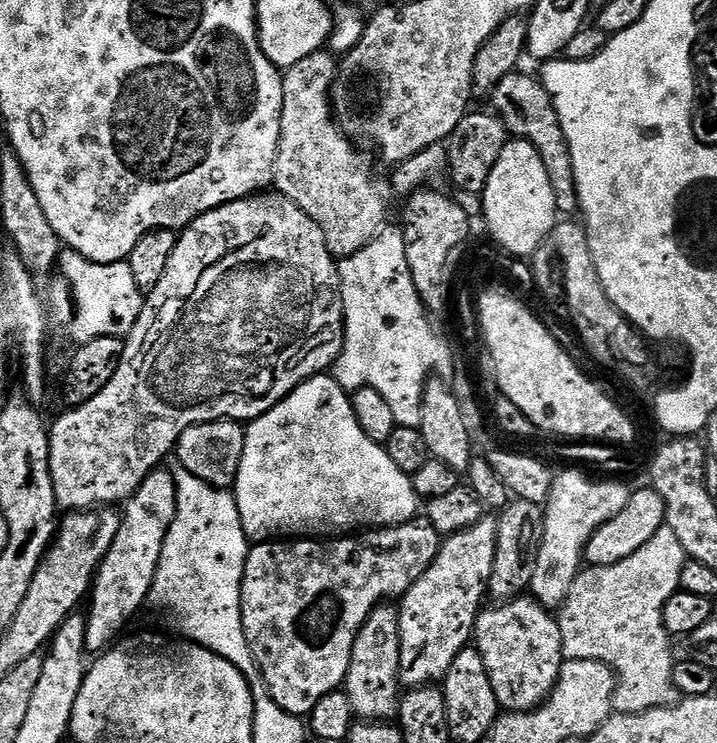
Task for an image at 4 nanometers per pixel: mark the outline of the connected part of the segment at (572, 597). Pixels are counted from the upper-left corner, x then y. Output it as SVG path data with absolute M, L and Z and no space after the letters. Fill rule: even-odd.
M662 527L650 542L646 542L646 546L642 546L642 550L634 550L630 558L614 562L614 566L588 566L581 570L558 609L565 660L593 660L612 669L617 679L612 695L613 713L638 716L652 708L672 708L682 699L673 684L673 641L664 626L664 607L675 592L681 591L680 578L685 559L682 542L678 542L674 530ZM660 664L666 664L666 672L660 672Z

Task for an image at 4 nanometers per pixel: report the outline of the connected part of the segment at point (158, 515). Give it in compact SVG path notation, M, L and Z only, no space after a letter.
M168 470L150 473L123 505L118 534L114 534L106 558L102 558L86 604L84 646L89 653L100 654L113 647L117 643L116 635L139 614L143 604L149 603L158 562L162 558L162 546L175 513L176 483Z

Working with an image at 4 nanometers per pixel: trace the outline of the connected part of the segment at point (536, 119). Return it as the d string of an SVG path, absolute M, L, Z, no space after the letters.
M517 70L498 86L490 94L491 111L506 126L509 137L522 138L533 144L542 154L542 162L550 174L550 182L554 186L554 198L556 199L556 211L561 217L568 218L571 212L575 213L580 207L576 197L576 183L572 170L572 159L568 153L566 134L562 130L562 122L556 113L556 107L552 96L545 90L543 83L532 76L527 76L524 70Z

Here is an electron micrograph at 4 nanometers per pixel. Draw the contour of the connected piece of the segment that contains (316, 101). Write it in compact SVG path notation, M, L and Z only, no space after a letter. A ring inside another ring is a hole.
M321 50L310 54L310 58L302 58L302 62L298 62L294 67L287 69L283 73L284 78L284 101L282 102L282 126L280 127L280 141L278 142L278 150L276 151L276 161L272 167L272 184L275 191L281 192L286 198L290 198L290 202L294 202L302 209L310 218L314 218L314 222L318 222L318 230L322 230L322 234L326 238L326 246L333 254L333 257L343 258L358 254L358 250L362 250L362 246L366 246L374 237L380 233L381 228L385 227L388 216L388 196L390 197L390 188L387 183L384 184L376 177L376 172L372 169L372 164L368 161L369 153L361 150L357 145L353 144L343 132L340 131L333 115L332 105L330 103L330 93L332 84L336 80L336 69L338 60L331 51Z

